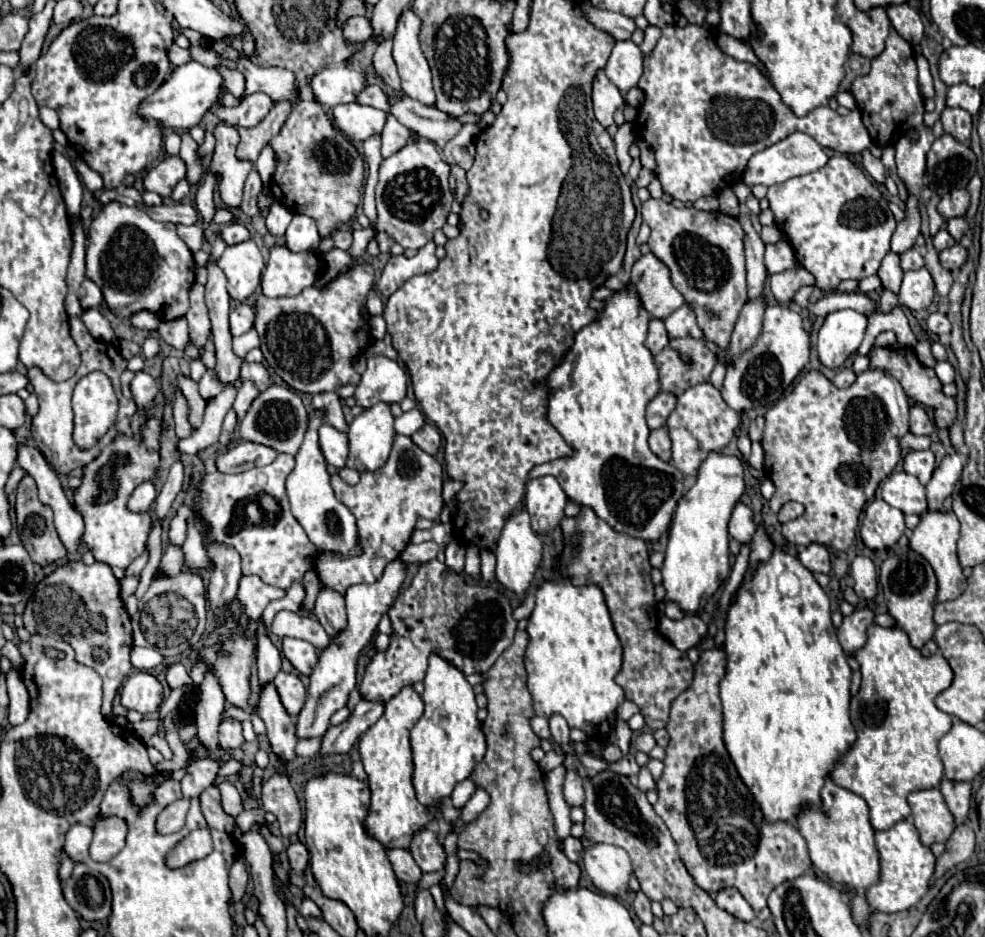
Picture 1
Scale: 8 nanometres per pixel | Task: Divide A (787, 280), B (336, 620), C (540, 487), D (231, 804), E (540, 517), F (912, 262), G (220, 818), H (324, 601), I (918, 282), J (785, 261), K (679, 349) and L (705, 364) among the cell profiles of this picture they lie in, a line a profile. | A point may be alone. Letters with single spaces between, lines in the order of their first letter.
A
B H
C E
D
F
G
I
J
K L

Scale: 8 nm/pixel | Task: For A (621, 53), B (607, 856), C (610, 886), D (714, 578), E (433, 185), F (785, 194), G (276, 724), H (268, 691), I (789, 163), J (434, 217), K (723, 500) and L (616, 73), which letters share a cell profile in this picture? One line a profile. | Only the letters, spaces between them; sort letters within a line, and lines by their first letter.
A L
B C
D K
E J
F
G H
I

